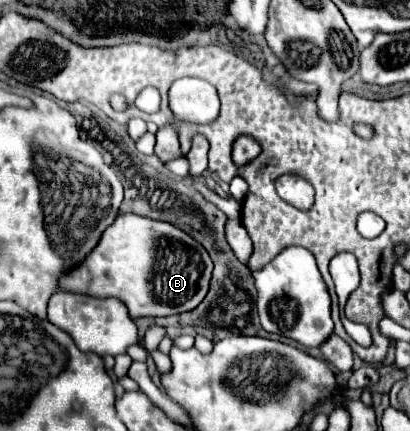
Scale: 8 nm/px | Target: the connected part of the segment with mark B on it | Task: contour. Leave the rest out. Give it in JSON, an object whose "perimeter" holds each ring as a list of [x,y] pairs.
{"perimeter":[[[119,214],[115,224],[111,224],[111,228],[103,232],[103,240],[99,242],[99,248],[95,248],[95,252],[91,252],[91,256],[79,268],[73,268],[67,276],[63,276],[61,290],[63,292],[71,290],[95,298],[117,298],[127,306],[131,318],[171,316],[171,314],[193,310],[205,298],[209,290],[211,272],[213,272],[213,262],[207,250],[177,226],[151,220],[145,216]]]}

